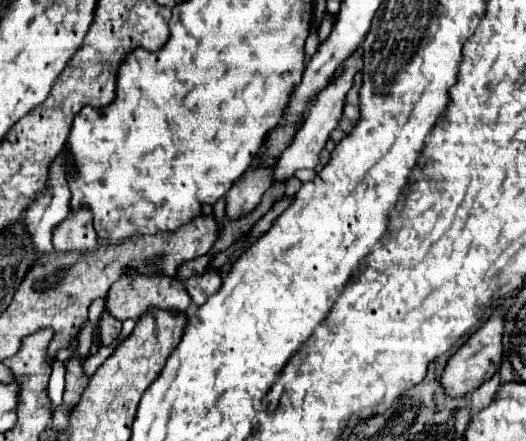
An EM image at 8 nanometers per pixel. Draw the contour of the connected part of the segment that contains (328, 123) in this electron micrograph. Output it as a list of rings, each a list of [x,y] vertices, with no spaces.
[[[346,66],[342,70],[342,74],[330,82],[330,86],[324,90],[324,94],[320,94],[320,98],[316,100],[316,106],[312,106],[312,110],[308,110],[308,118],[300,126],[292,146],[280,156],[280,160],[274,168],[274,184],[286,184],[288,178],[292,178],[296,174],[296,170],[302,170],[302,168],[312,168],[314,170],[320,164],[320,152],[324,150],[324,146],[330,138],[330,132],[334,128],[338,128],[338,122],[340,122],[342,110],[344,110],[344,102],[346,102],[346,94],[354,86],[356,72],[358,72],[356,66]]]

